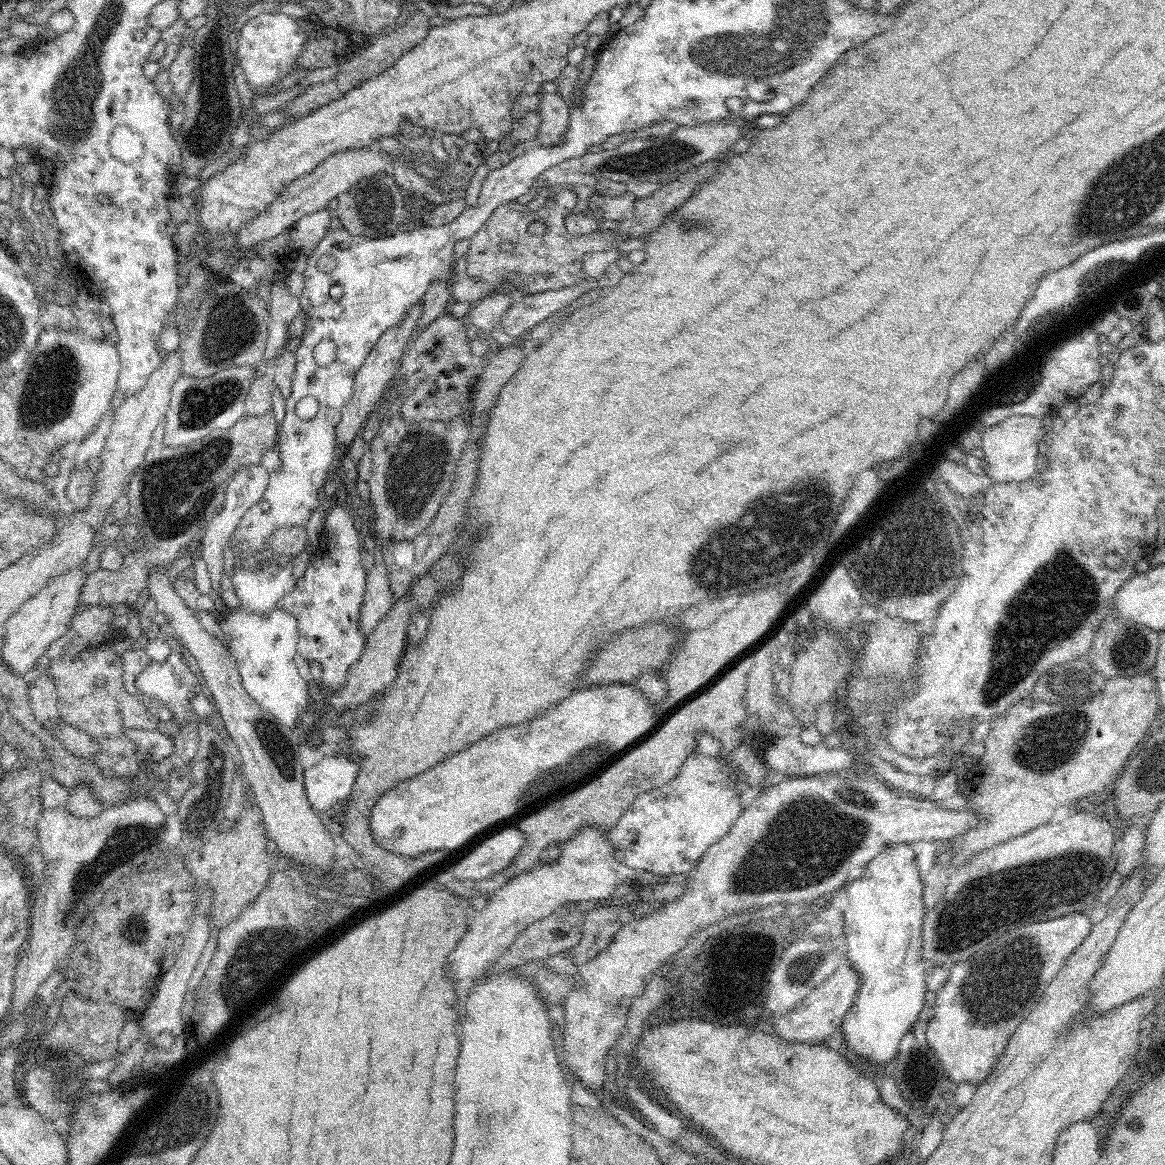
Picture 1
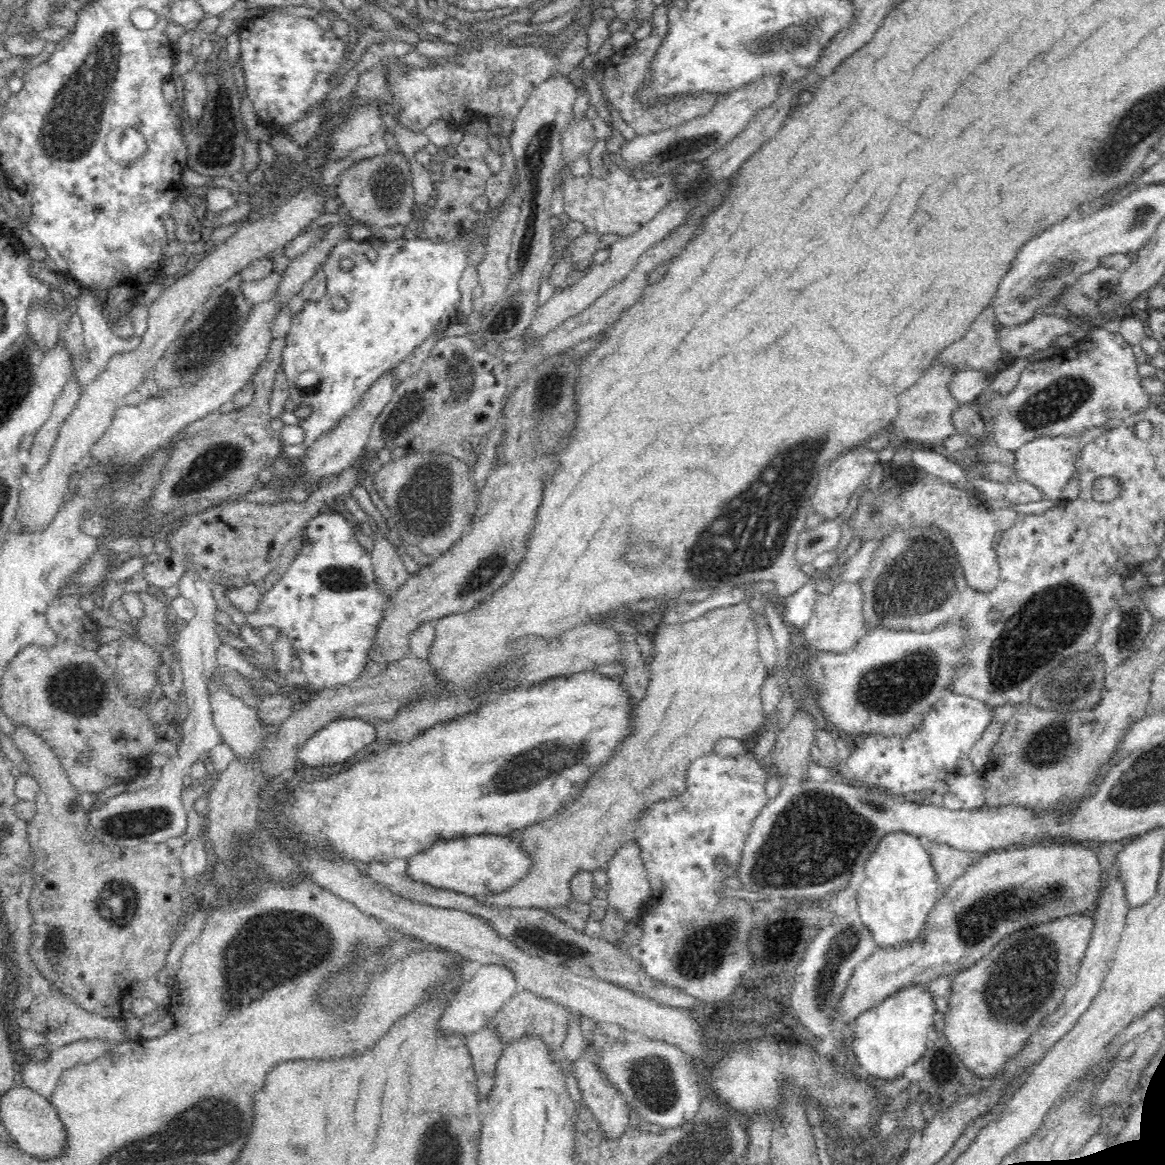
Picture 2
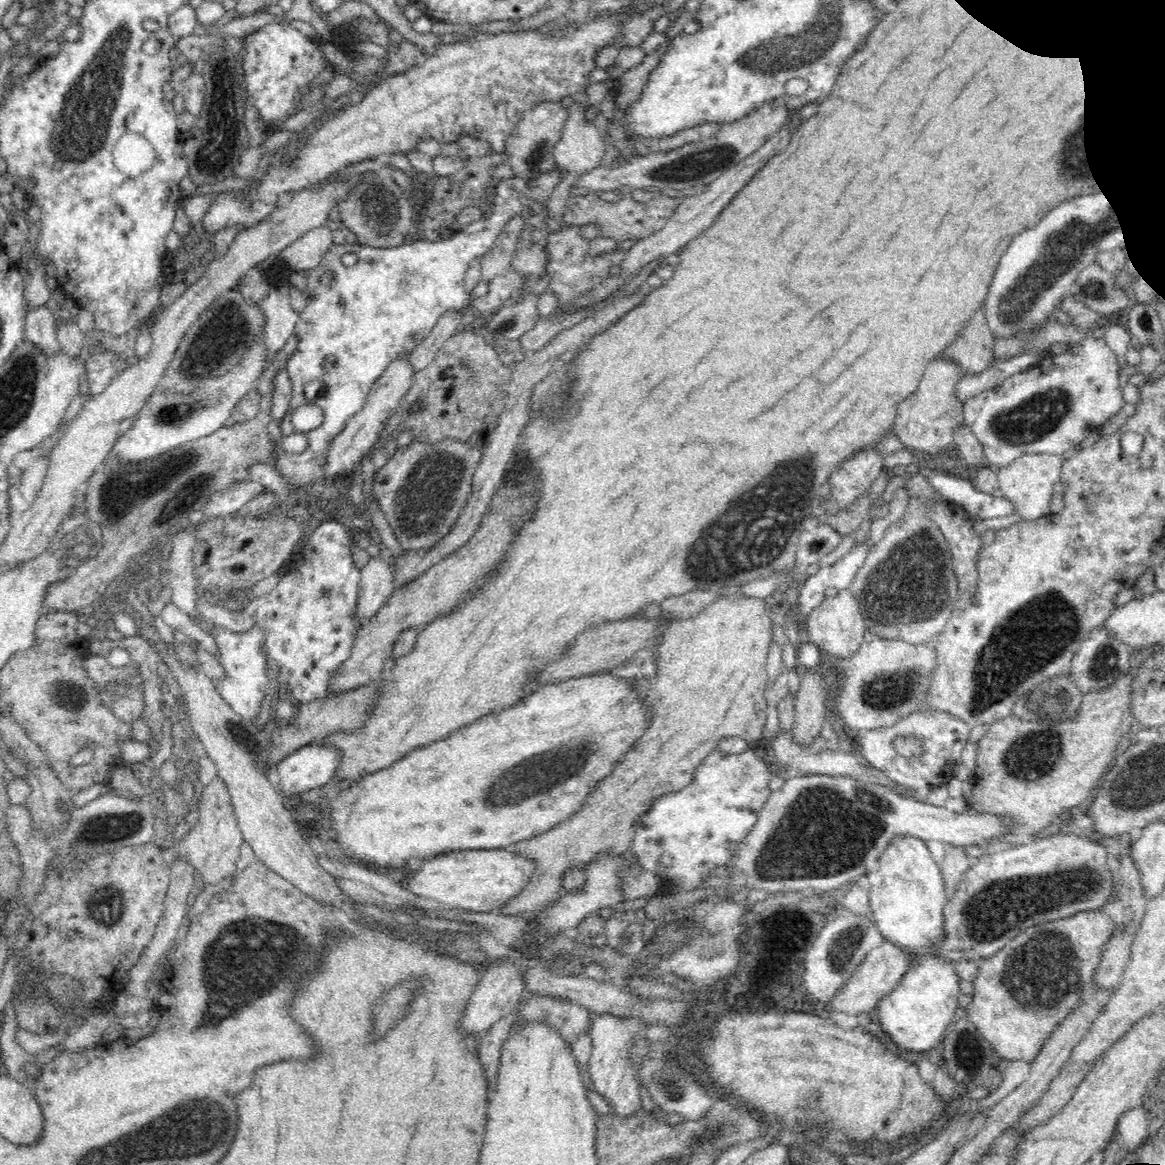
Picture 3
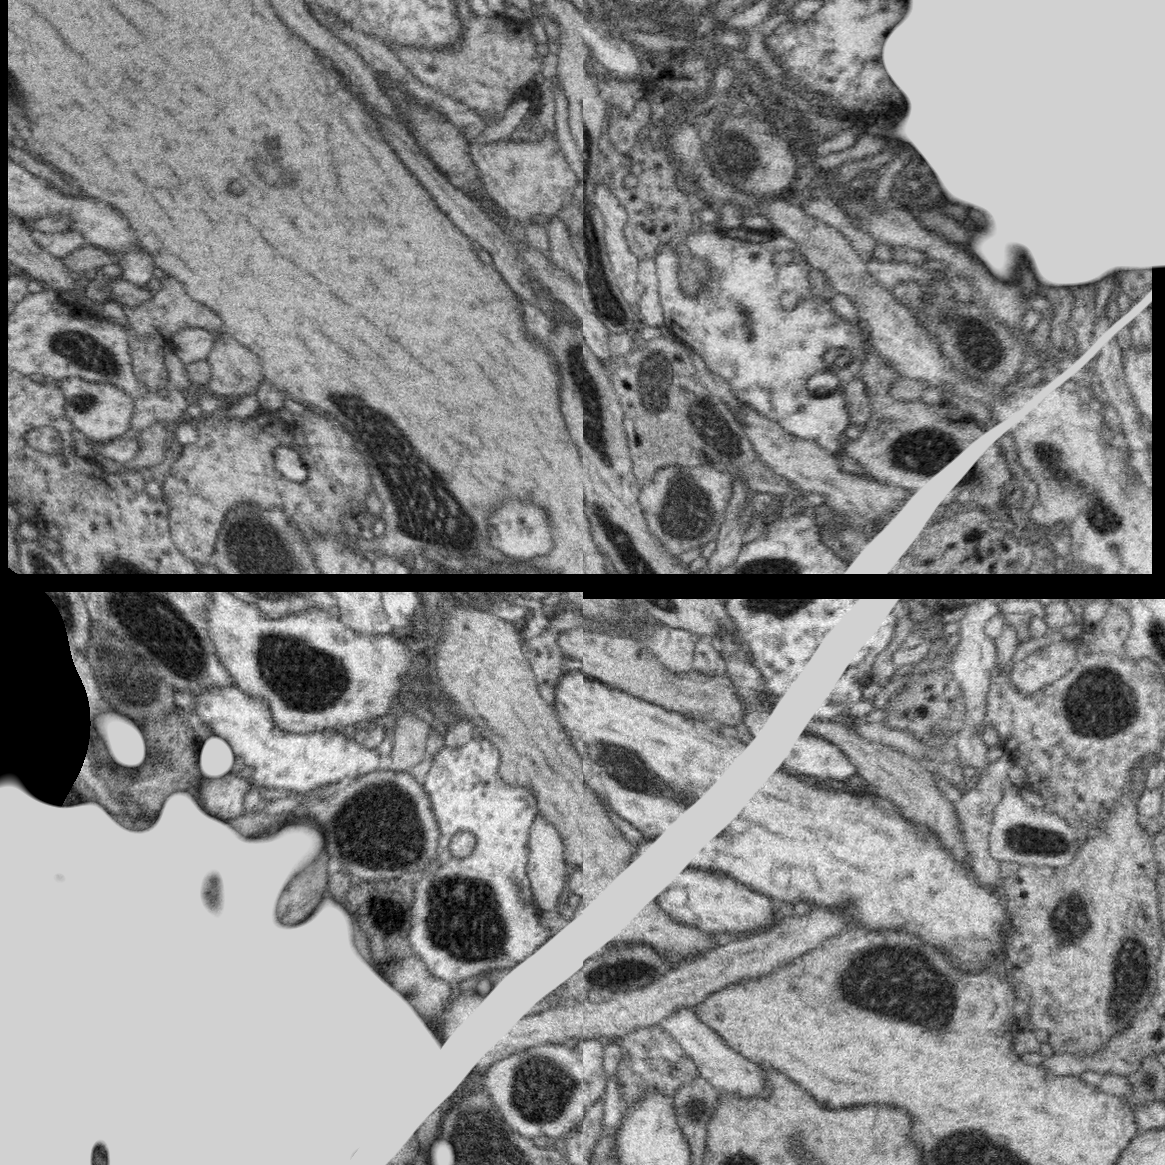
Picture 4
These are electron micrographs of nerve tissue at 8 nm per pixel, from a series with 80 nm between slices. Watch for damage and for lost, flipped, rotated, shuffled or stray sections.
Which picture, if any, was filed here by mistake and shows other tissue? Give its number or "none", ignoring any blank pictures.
none

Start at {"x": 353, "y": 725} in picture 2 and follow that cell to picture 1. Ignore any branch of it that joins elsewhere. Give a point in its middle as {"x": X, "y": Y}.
{"x": 326, "y": 785}

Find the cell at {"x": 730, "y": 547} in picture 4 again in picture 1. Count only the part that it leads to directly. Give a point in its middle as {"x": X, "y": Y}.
{"x": 377, "y": 598}

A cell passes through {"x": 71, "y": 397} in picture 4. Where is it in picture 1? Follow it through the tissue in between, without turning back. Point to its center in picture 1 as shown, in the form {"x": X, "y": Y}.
{"x": 1010, "y": 450}

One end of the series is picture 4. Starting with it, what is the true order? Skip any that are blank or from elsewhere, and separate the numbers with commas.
4, 2, 3, 1

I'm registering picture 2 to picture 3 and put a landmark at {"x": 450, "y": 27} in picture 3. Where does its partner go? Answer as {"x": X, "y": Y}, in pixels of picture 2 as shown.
{"x": 464, "y": 11}

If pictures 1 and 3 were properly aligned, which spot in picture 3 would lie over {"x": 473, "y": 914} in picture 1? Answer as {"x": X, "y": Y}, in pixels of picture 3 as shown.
{"x": 497, "y": 947}

